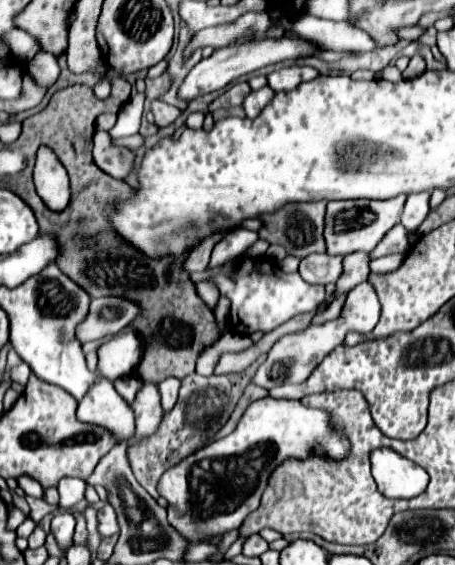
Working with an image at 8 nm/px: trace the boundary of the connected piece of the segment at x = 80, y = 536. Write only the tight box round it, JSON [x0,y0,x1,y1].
[75,513,87,547]

